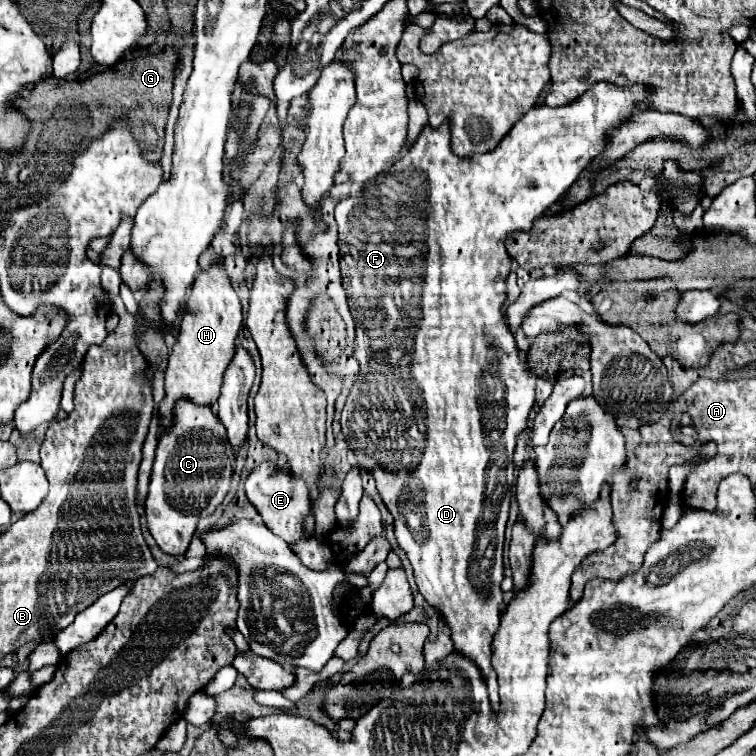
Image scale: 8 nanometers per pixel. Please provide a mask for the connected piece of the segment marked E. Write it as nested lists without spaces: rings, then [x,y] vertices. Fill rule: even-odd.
[[[261,462],[253,468],[245,482],[247,500],[257,508],[263,524],[277,536],[281,536],[287,544],[295,544],[303,540],[305,534],[305,518],[311,512],[311,498],[307,484],[303,480],[293,480],[289,470],[279,468],[275,462]]]

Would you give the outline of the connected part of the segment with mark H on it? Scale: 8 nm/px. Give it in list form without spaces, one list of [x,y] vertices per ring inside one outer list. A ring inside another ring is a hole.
[[[221,262],[209,266],[207,272],[199,272],[189,294],[187,312],[181,320],[179,338],[173,344],[169,366],[165,372],[165,398],[159,404],[159,428],[167,430],[173,424],[175,402],[185,398],[197,406],[213,406],[219,398],[223,374],[235,354],[235,338],[241,330],[241,304],[231,288],[227,272]]]

